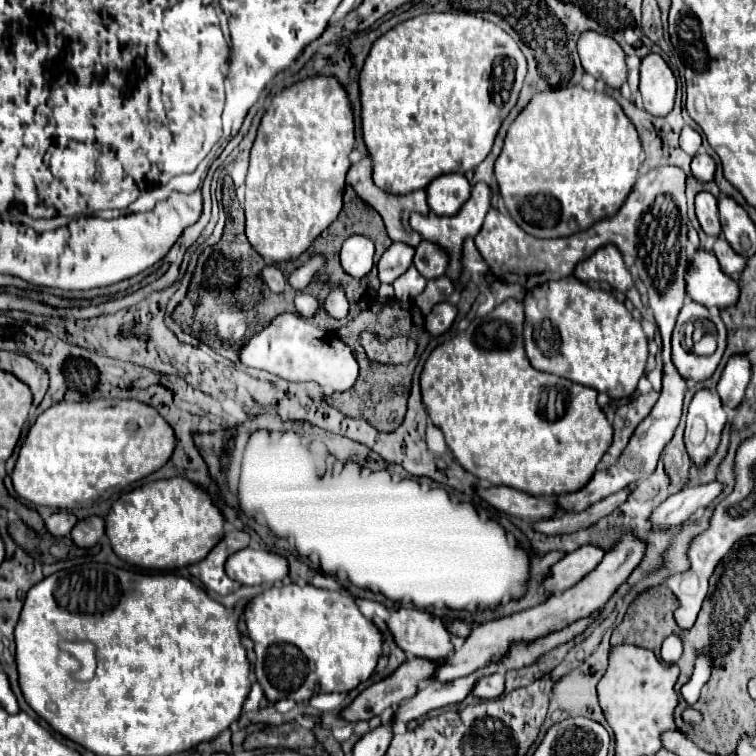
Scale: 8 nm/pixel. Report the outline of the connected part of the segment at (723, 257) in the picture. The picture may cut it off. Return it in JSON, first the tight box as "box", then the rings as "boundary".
{"box":[713,237,747,279],"boundary":[[[723,237],[715,239],[713,253],[715,253],[715,257],[719,259],[719,265],[721,265],[721,269],[723,269],[725,275],[737,279],[737,275],[743,273],[747,261],[745,261],[743,257],[739,257],[739,253],[735,253],[735,251],[727,245],[727,241],[723,241]]]}

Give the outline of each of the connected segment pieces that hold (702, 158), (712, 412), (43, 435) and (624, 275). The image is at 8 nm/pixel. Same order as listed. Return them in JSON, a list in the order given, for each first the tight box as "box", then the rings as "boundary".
[{"box":[691,151,715,183],"boundary":[[[705,151],[697,153],[691,161],[691,173],[697,181],[703,181],[703,183],[709,183],[713,181],[713,175],[715,175],[715,161],[711,155],[707,155]]]},{"box":[685,389,727,467],"boundary":[[[701,389],[689,405],[685,427],[685,449],[695,467],[703,467],[715,455],[725,423],[727,413],[723,411],[719,395]]]},{"box":[13,399,175,509],"boundary":[[[99,399],[79,403],[55,403],[39,415],[35,425],[29,429],[19,459],[13,469],[15,491],[37,505],[57,509],[79,509],[77,505],[91,507],[93,503],[107,501],[121,487],[127,487],[157,469],[161,469],[175,451],[175,433],[171,425],[155,411],[155,407],[135,399]]]},{"box":[573,243,645,311],"boundary":[[[611,243],[599,247],[589,259],[581,261],[573,271],[573,277],[579,281],[607,281],[611,287],[625,293],[639,311],[645,309],[635,289],[633,277],[623,263],[621,251]]]}]

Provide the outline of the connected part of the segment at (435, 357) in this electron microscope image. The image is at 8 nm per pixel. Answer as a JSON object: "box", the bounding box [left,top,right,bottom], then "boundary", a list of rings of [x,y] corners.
{"box":[419,299,613,495],"boundary":[[[507,299],[501,305],[497,305],[489,315],[475,317],[471,321],[471,325],[465,331],[457,333],[453,339],[437,345],[431,351],[431,355],[427,357],[427,361],[423,365],[423,371],[421,371],[421,377],[419,377],[419,383],[421,383],[421,399],[423,399],[423,405],[427,409],[427,415],[433,421],[433,425],[443,431],[445,441],[447,441],[447,447],[451,449],[451,453],[455,455],[455,459],[469,473],[473,473],[477,479],[489,481],[491,485],[515,487],[515,489],[525,491],[529,495],[565,495],[565,493],[583,489],[591,481],[591,477],[593,477],[593,473],[597,469],[597,463],[601,461],[601,457],[611,447],[611,441],[613,441],[613,425],[607,421],[603,409],[599,407],[599,403],[597,403],[597,391],[595,389],[585,387],[585,385],[579,385],[579,383],[571,383],[569,379],[563,379],[563,377],[557,377],[557,375],[549,375],[549,373],[541,373],[541,371],[535,371],[533,369],[533,365],[529,363],[529,359],[525,355],[523,321],[525,321],[523,301],[519,301],[519,299]]]}

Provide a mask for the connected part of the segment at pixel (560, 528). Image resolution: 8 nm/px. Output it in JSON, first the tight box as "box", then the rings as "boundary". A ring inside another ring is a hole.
{"box":[533,489,631,535],"boundary":[[[625,489],[625,491],[619,491],[615,495],[609,495],[605,497],[603,501],[591,505],[589,509],[581,511],[581,513],[563,513],[563,517],[553,517],[551,521],[539,521],[535,523],[533,527],[545,535],[559,535],[559,533],[573,533],[573,531],[579,531],[579,529],[585,529],[587,525],[593,525],[595,521],[599,521],[601,517],[609,515],[613,509],[617,509],[625,499],[627,499],[627,493],[631,489]]]}

